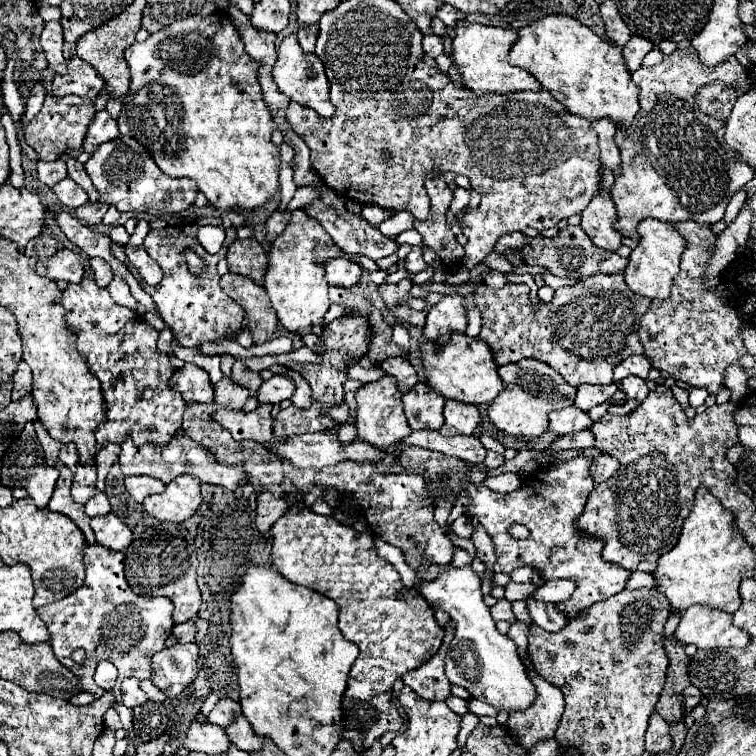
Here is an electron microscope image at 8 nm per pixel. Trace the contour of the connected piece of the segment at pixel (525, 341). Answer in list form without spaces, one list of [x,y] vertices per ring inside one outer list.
[[[595,274],[579,280],[575,286],[555,290],[551,302],[539,302],[537,308],[529,300],[529,286],[505,284],[495,290],[491,286],[481,288],[475,294],[475,306],[481,312],[483,326],[475,340],[489,344],[497,366],[517,362],[521,358],[535,358],[555,368],[571,386],[579,384],[611,384],[613,368],[631,354],[643,354],[643,346],[637,336],[637,322],[645,314],[645,298],[629,292],[623,284],[623,274]]]

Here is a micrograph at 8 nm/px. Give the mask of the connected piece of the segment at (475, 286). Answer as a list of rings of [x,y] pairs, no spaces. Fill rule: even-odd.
[[[489,272],[481,274],[479,282],[467,282],[459,286],[459,292],[443,296],[435,306],[431,306],[425,322],[425,336],[435,342],[443,342],[449,332],[465,332],[467,328],[467,310],[465,310],[465,296],[475,294],[483,284]]]

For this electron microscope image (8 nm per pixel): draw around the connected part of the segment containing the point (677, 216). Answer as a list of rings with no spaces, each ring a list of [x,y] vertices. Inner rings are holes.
[[[685,48],[685,50],[675,50],[673,54],[665,56],[665,60],[663,60],[661,64],[657,64],[657,66],[651,66],[651,68],[641,66],[639,70],[635,70],[635,72],[631,74],[631,80],[633,80],[633,82],[637,84],[637,88],[639,88],[639,94],[641,94],[641,110],[639,110],[639,114],[635,116],[635,120],[633,120],[629,126],[619,126],[617,132],[615,132],[615,144],[617,144],[619,152],[621,152],[621,172],[615,176],[615,184],[611,186],[611,198],[613,198],[615,210],[617,210],[617,224],[615,224],[615,228],[621,230],[623,236],[633,238],[633,240],[639,240],[637,224],[639,224],[643,218],[657,218],[657,220],[669,222],[669,224],[675,224],[675,222],[681,222],[681,220],[695,220],[695,222],[699,222],[699,224],[715,224],[715,222],[719,222],[719,220],[723,218],[723,214],[725,214],[725,208],[727,208],[731,196],[733,196],[737,190],[741,190],[741,188],[753,178],[755,172],[753,172],[753,168],[751,168],[749,164],[745,164],[745,160],[741,160],[737,154],[733,154],[733,150],[725,144],[725,140],[723,140],[725,122],[723,122],[723,120],[717,120],[717,118],[711,118],[711,116],[707,116],[705,112],[701,112],[701,108],[699,108],[697,102],[695,102],[695,94],[697,94],[697,90],[699,90],[701,86],[707,86],[707,84],[713,84],[713,82],[721,82],[721,84],[725,84],[727,88],[733,88],[735,92],[747,92],[747,90],[751,88],[749,72],[737,62],[735,56],[733,56],[733,60],[727,60],[725,64],[719,64],[719,66],[715,66],[715,68],[709,68],[709,66],[705,66],[705,64],[699,62],[699,56],[697,56],[697,52],[695,52],[693,48]]]

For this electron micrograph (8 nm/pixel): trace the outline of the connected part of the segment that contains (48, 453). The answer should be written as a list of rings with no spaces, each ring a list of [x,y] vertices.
[[[35,422],[35,432],[37,432],[37,438],[39,438],[39,442],[41,442],[41,446],[43,446],[43,452],[45,452],[45,464],[47,464],[47,466],[55,466],[61,444],[59,444],[57,440],[53,440],[39,422]]]

